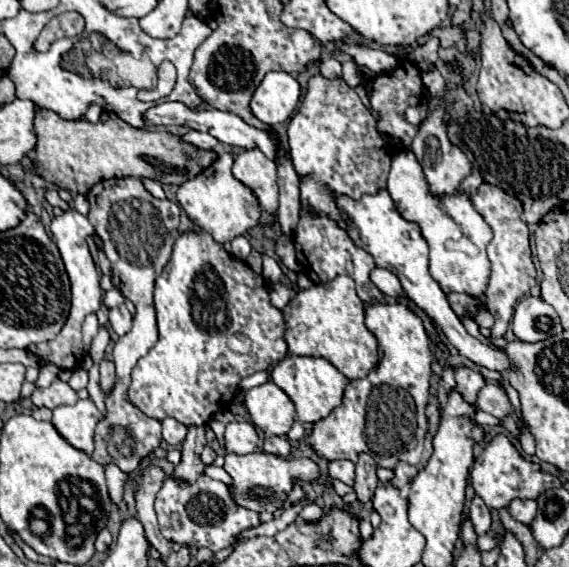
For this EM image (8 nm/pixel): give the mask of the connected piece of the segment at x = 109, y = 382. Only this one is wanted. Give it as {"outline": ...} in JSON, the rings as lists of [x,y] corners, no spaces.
{"outline":[[[102,360],[100,362],[100,388],[104,394],[112,392],[116,384],[116,372],[114,372],[114,364],[108,362],[108,360]]]}

